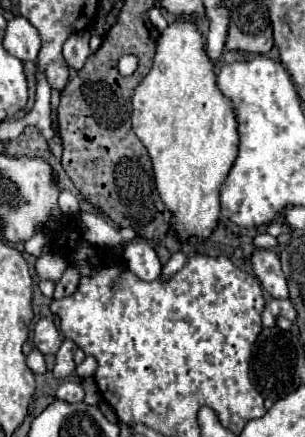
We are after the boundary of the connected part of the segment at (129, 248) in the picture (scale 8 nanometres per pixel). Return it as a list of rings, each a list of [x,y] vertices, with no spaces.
[[[134,239],[130,245],[126,245],[124,265],[126,265],[126,269],[130,269],[142,281],[158,279],[160,269],[162,269],[154,249],[142,239]]]

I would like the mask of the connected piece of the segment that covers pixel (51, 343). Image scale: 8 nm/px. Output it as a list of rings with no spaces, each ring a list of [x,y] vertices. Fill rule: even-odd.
[[[42,317],[34,327],[34,339],[32,341],[40,353],[44,353],[44,355],[52,353],[54,355],[58,351],[58,345],[62,343],[62,333],[56,329],[52,319]]]

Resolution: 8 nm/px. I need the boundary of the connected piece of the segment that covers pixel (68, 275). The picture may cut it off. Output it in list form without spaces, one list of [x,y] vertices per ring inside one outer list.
[[[70,265],[70,267],[64,271],[62,279],[56,283],[54,299],[62,299],[62,297],[72,295],[72,293],[78,289],[78,285],[80,285],[80,271],[78,271],[78,267]]]

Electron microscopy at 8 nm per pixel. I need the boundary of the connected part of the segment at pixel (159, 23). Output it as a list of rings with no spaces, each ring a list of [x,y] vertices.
[[[154,6],[150,11],[148,11],[149,19],[152,22],[152,25],[158,29],[158,31],[164,31],[166,29],[166,19],[163,16],[161,8]]]

